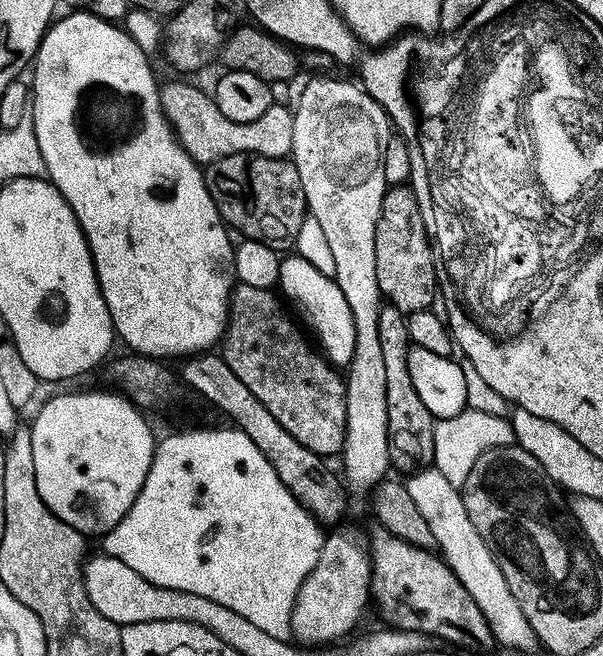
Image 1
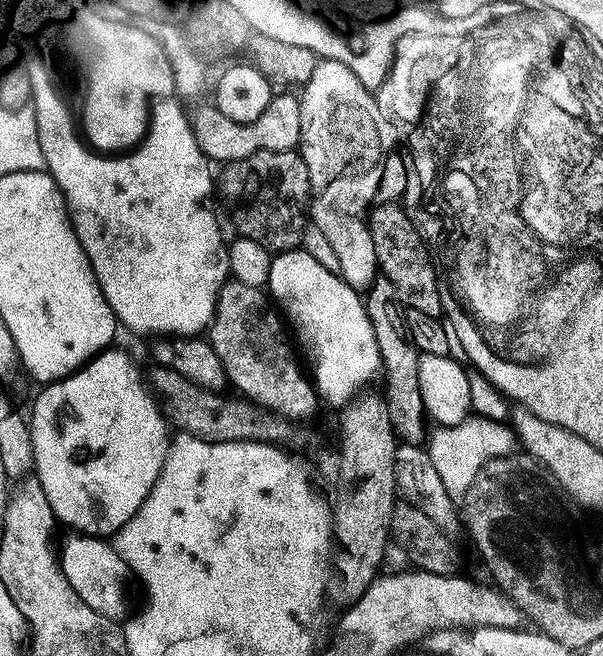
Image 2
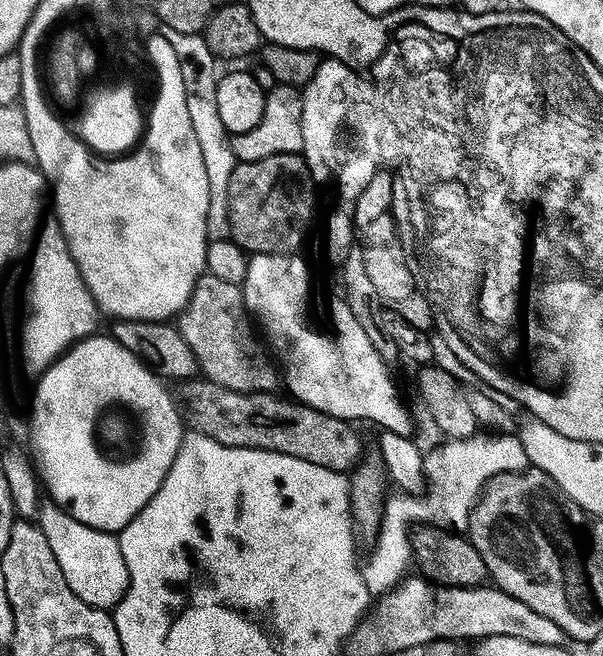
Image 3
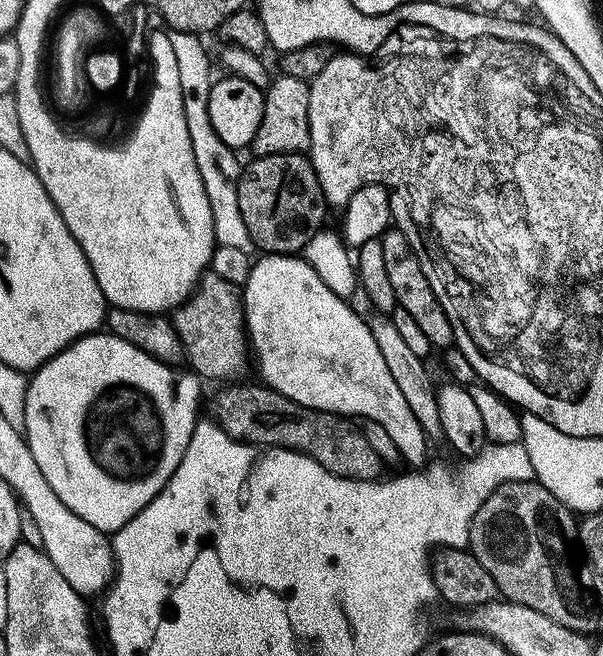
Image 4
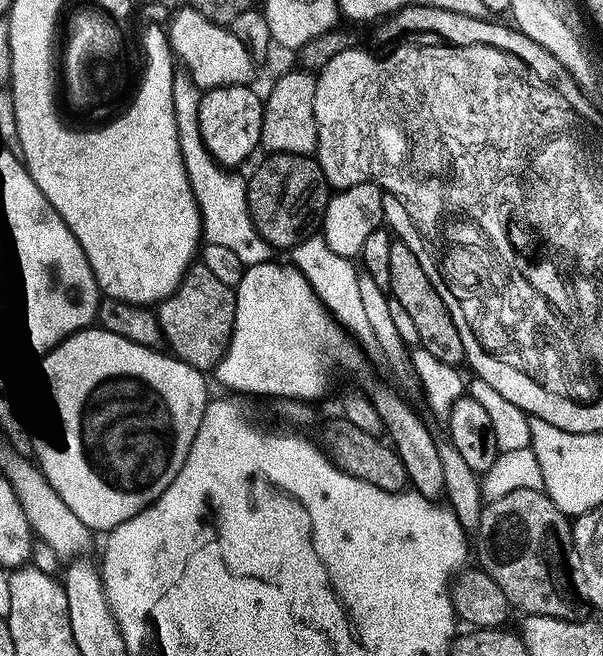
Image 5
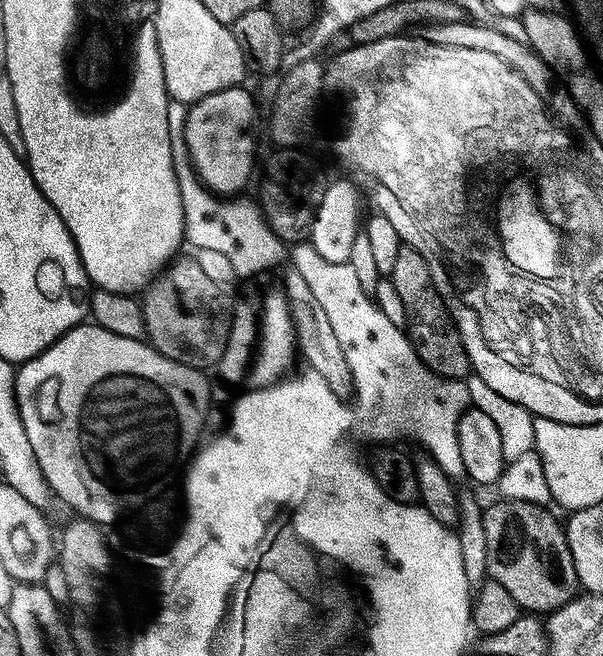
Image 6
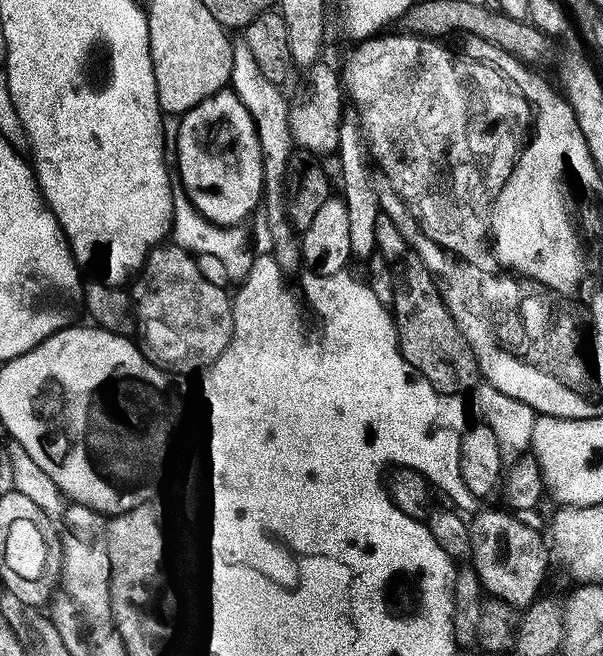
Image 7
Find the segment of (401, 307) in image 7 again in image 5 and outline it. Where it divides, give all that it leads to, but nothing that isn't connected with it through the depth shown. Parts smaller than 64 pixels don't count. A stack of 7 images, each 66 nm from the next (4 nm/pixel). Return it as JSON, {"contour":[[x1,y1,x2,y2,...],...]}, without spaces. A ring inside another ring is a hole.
{"contour":[[393,239,390,246,390,296,403,305,410,314,411,321,418,328,419,347,425,352,434,354,438,362,460,366,466,357,462,346,462,334,458,334,458,326,454,326,454,318,450,318,450,310,438,298,430,278,426,278,426,270,422,270,422,262,414,258,414,250,406,246,406,242]]}

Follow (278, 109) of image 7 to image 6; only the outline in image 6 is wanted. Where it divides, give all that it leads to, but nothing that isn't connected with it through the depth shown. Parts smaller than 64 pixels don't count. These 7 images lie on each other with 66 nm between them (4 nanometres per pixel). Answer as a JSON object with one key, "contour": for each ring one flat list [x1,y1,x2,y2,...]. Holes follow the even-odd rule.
{"contour":[[289,267,288,273,284,276,282,291,288,298,288,307,292,310,292,325,296,328,296,342,299,355,305,360,307,367,311,371,322,374,326,378,326,384,334,394,341,398,348,398,353,395,352,375,350,366,346,362,346,354,338,342,337,335,334,334,333,327,330,326,330,319,326,316,326,311,318,304,314,293,306,284,306,279,302,278,299,270]]}

